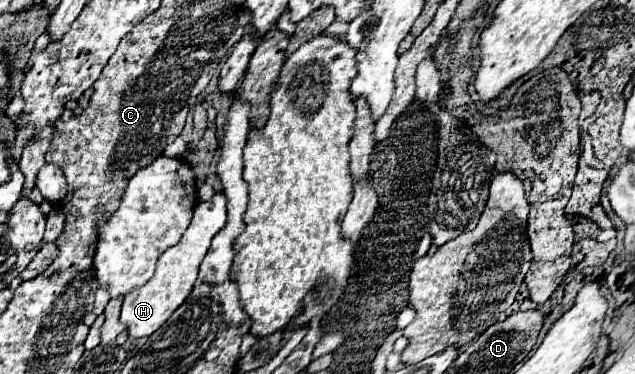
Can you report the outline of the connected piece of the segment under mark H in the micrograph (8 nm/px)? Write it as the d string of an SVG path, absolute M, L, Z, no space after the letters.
M217 192L211 200L199 202L195 206L195 212L193 212L193 218L191 218L191 224L189 224L187 232L179 240L179 244L169 248L159 258L155 276L145 286L125 294L125 300L123 300L123 306L121 306L121 322L127 326L131 338L151 336L187 300L187 296L191 294L191 288L197 280L199 264L205 258L205 252L209 250L211 238L219 232L219 228L225 224L225 220L227 220L227 214L225 214L225 196L223 196L223 192Z

